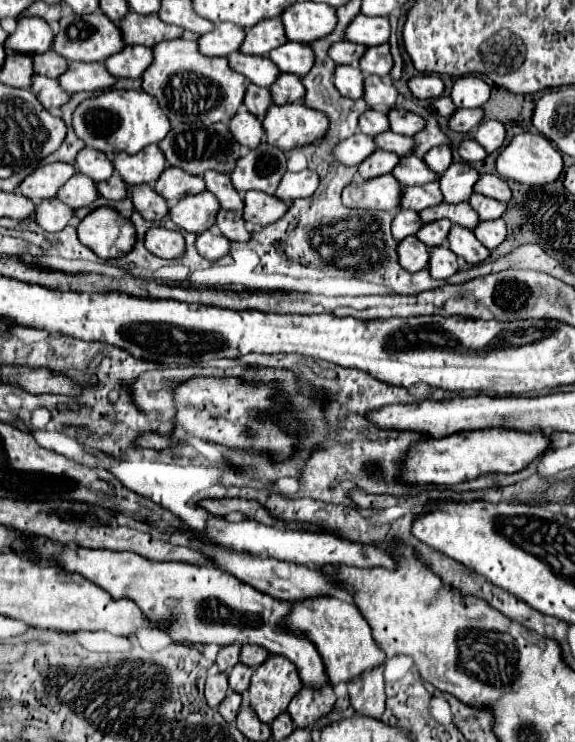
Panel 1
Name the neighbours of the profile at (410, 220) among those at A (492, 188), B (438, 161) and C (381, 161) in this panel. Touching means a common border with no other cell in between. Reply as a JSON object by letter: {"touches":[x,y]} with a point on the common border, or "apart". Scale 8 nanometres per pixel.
{"A":"apart","B":"apart","C":"apart"}

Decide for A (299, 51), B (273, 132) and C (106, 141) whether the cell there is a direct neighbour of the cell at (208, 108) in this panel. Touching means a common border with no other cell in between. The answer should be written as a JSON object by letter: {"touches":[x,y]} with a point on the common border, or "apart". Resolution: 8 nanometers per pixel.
{"A":"apart","B":"apart","C":{"touches":[158,104]}}

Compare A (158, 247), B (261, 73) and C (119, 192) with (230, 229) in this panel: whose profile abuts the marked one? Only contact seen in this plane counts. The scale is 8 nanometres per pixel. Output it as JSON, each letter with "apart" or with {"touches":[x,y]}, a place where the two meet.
{"A":"apart","B":"apart","C":"apart"}

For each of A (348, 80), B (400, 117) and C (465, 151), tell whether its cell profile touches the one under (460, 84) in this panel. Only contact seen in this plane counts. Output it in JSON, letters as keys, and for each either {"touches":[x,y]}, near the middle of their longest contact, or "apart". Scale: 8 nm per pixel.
{"A":"apart","B":"apart","C":"apart"}

